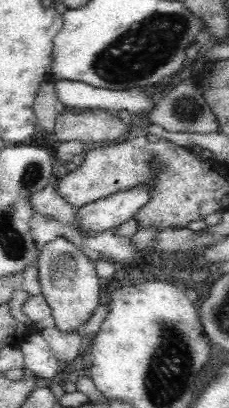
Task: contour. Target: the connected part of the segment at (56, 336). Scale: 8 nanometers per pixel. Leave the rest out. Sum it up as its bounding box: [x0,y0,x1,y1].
[39,324,86,362]

